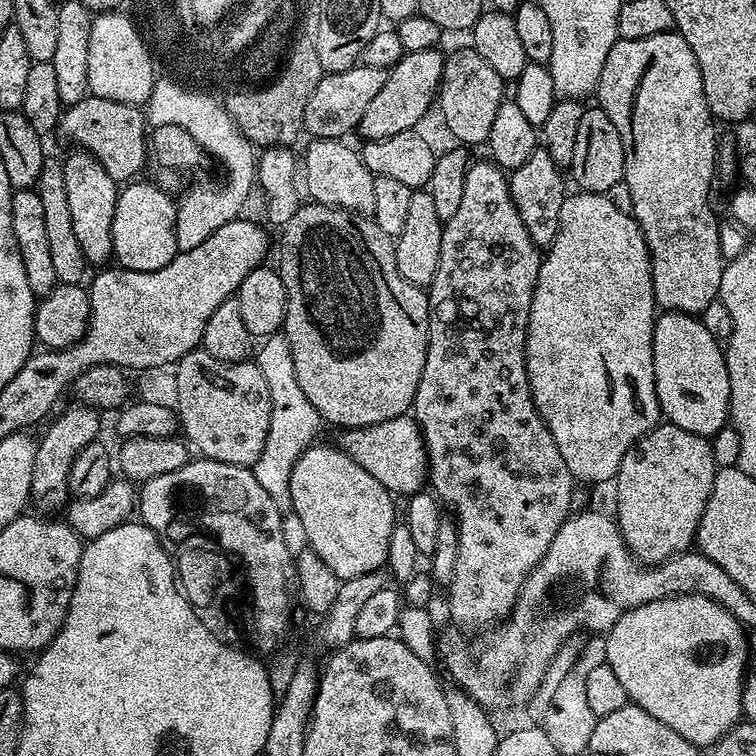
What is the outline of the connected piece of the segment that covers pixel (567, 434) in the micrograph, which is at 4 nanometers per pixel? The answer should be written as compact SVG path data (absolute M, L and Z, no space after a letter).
M577 191L576 196L565 195L562 202L562 214L558 234L554 242L543 253L538 270L538 282L534 289L534 298L530 302L530 322L528 323L528 337L526 338L526 370L532 397L536 409L548 423L550 434L558 446L558 454L566 462L573 481L584 484L604 484L615 481L618 470L622 466L622 458L641 440L649 430L661 423L660 403L656 393L656 379L654 378L654 358L652 357L652 343L654 342L654 326L658 315L658 305L654 298L652 285L652 263L648 247L644 241L642 230L638 222L627 211L624 212L608 194L598 192Z

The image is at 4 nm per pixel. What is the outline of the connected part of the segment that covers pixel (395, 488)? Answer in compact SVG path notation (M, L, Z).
M411 415L390 418L390 422L375 424L369 428L348 430L343 433L343 451L366 470L386 491L397 497L407 498L425 487L428 480L428 455L424 452L424 439Z

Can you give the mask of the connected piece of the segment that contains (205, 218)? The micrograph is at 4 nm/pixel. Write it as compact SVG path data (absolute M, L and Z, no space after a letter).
M172 78L152 87L152 93L146 105L146 120L149 125L176 124L200 143L201 149L220 159L220 164L228 173L224 180L204 180L196 184L184 197L179 197L176 205L176 250L185 252L194 250L226 222L237 219L244 208L250 188L256 180L258 152L254 145L243 135L239 126L229 114L225 105L208 92L195 92L192 88L183 88L175 84Z

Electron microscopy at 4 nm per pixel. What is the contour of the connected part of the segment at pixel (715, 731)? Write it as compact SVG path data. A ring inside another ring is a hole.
M667 596L646 602L622 614L618 622L614 622L606 634L607 663L622 681L631 703L658 718L658 722L670 726L674 734L682 734L686 742L711 746L742 720L744 678L750 667L747 634L745 625L710 598Z

